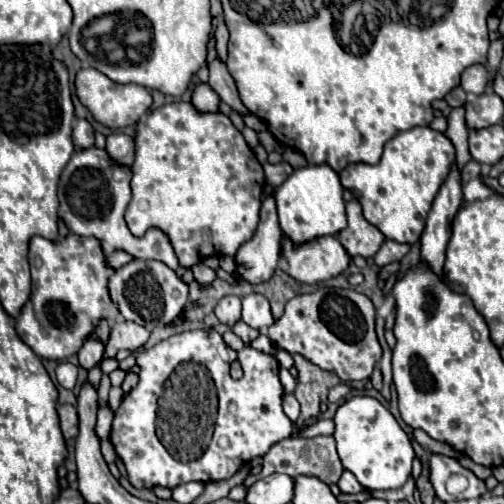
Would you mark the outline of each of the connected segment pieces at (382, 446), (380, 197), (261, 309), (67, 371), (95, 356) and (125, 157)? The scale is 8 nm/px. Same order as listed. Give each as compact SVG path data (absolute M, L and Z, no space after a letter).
M352 396L344 400L334 414L334 440L342 466L350 470L366 490L400 488L412 474L416 454L410 436L376 398Z
M412 128L412 130L396 134L392 140L386 142L384 154L382 154L378 164L374 164L374 166L370 166L370 164L350 164L348 168L344 168L344 172L340 172L340 182L362 204L364 218L370 224L374 224L388 240L412 246L420 240L420 236L424 232L426 214L430 210L430 204L432 204L440 184L448 176L450 164L454 160L456 160L454 146L442 132L434 132L432 128Z
M248 294L242 298L242 320L258 330L266 330L268 324L272 324L272 312L270 302L262 294Z
M60 364L56 368L56 378L58 378L58 384L72 390L74 384L76 384L76 374L78 374L78 368L72 366L72 364Z
M88 338L84 348L78 352L78 360L84 370L92 370L96 364L100 364L102 356L104 356L104 342L96 338Z
M122 132L108 136L106 150L112 156L112 160L116 160L118 164L132 164L134 156L136 156L134 138L128 134L122 134Z

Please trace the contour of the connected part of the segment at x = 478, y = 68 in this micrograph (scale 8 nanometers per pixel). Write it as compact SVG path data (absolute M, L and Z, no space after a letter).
M476 64L472 68L466 68L462 72L462 88L470 94L484 94L488 84L488 70L482 64Z

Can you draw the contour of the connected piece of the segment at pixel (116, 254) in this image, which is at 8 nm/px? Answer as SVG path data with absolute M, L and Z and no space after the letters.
M114 250L112 254L110 254L110 258L108 258L108 264L112 266L112 268L122 268L124 264L128 264L128 262L132 262L134 258L128 254L128 252L124 252L124 250Z

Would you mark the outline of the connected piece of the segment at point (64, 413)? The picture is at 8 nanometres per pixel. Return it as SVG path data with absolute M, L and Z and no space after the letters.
M62 404L58 406L58 416L60 416L60 428L66 440L76 438L78 434L78 414L72 404Z

